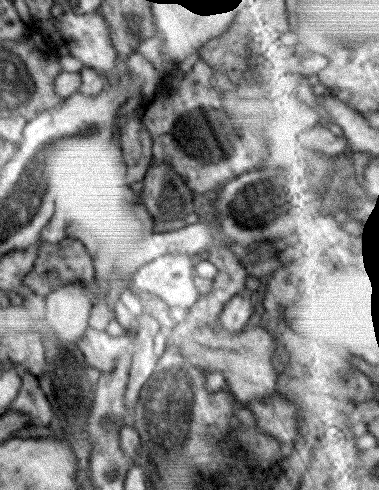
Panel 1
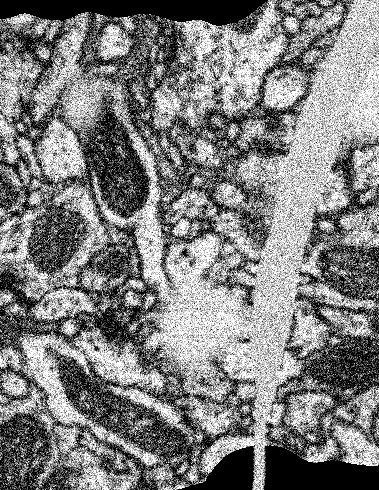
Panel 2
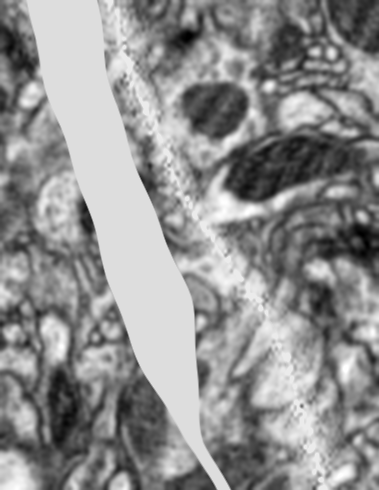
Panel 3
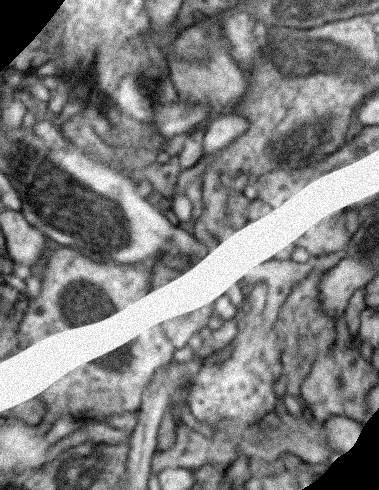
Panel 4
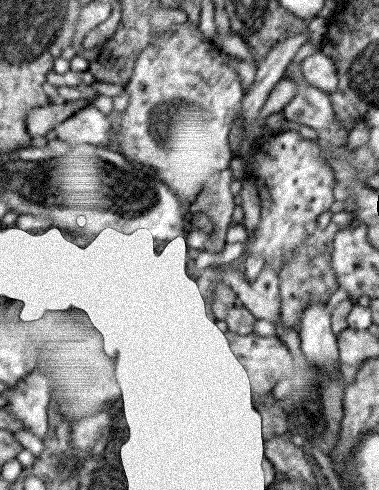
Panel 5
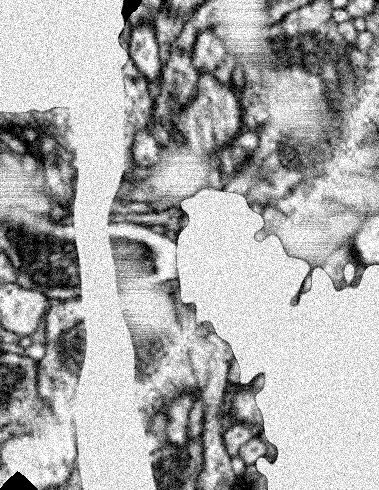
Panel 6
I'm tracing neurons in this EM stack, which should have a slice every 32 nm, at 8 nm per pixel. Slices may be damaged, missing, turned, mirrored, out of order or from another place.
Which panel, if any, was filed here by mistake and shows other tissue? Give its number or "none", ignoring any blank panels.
none

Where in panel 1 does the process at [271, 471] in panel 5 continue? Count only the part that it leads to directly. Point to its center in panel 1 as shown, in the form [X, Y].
[135, 486]

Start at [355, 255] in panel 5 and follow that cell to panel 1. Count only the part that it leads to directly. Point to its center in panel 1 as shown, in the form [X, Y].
[8, 276]

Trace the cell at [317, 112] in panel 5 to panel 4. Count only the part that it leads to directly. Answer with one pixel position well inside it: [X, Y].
[190, 448]

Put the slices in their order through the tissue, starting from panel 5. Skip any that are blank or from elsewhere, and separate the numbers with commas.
5, 4, 3, 6, 2, 1

